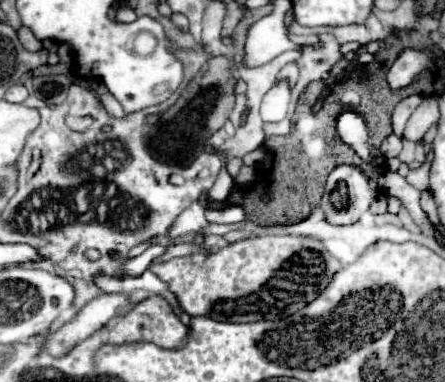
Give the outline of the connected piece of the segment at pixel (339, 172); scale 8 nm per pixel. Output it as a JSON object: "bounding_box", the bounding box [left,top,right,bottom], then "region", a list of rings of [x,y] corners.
{"bounding_box":[322,164,376,224],"region":[[[342,164],[332,170],[322,196],[324,216],[332,224],[352,224],[368,210],[376,190],[358,166]]]}

